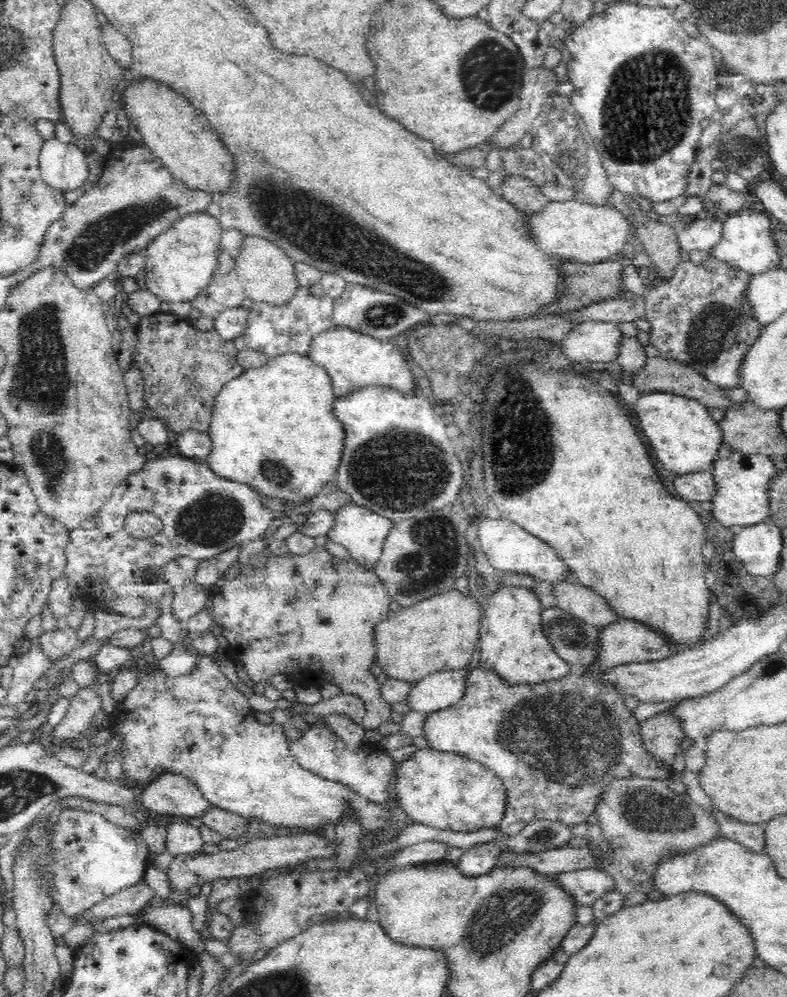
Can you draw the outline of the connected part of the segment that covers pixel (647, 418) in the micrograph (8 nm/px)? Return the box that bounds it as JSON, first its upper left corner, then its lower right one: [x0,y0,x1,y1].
[631,392,725,475]

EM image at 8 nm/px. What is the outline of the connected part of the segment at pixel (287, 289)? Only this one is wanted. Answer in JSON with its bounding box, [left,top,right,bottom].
[235,235,301,307]

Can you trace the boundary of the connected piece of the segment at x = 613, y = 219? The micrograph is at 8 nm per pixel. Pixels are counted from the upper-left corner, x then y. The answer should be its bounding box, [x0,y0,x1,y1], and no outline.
[530,199,634,264]

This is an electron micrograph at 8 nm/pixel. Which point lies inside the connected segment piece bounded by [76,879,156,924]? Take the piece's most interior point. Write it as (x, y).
(137, 897)

